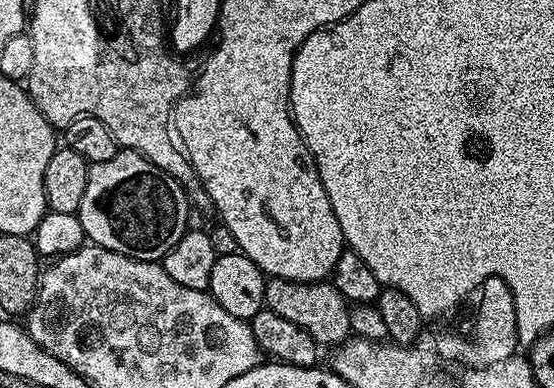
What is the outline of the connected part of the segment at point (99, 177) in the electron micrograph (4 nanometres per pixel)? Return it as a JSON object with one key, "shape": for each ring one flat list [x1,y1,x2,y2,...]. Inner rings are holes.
{"shape":[[120,150,115,156,108,158,108,162,89,165,89,169,88,186,84,186,84,198,80,198,76,213,86,240,101,248,116,250,128,258,161,262,168,250,172,250,172,246,180,242,192,220,190,197,186,195,182,183,172,174,160,170,160,166,148,162,148,158,144,158,139,152]]}

